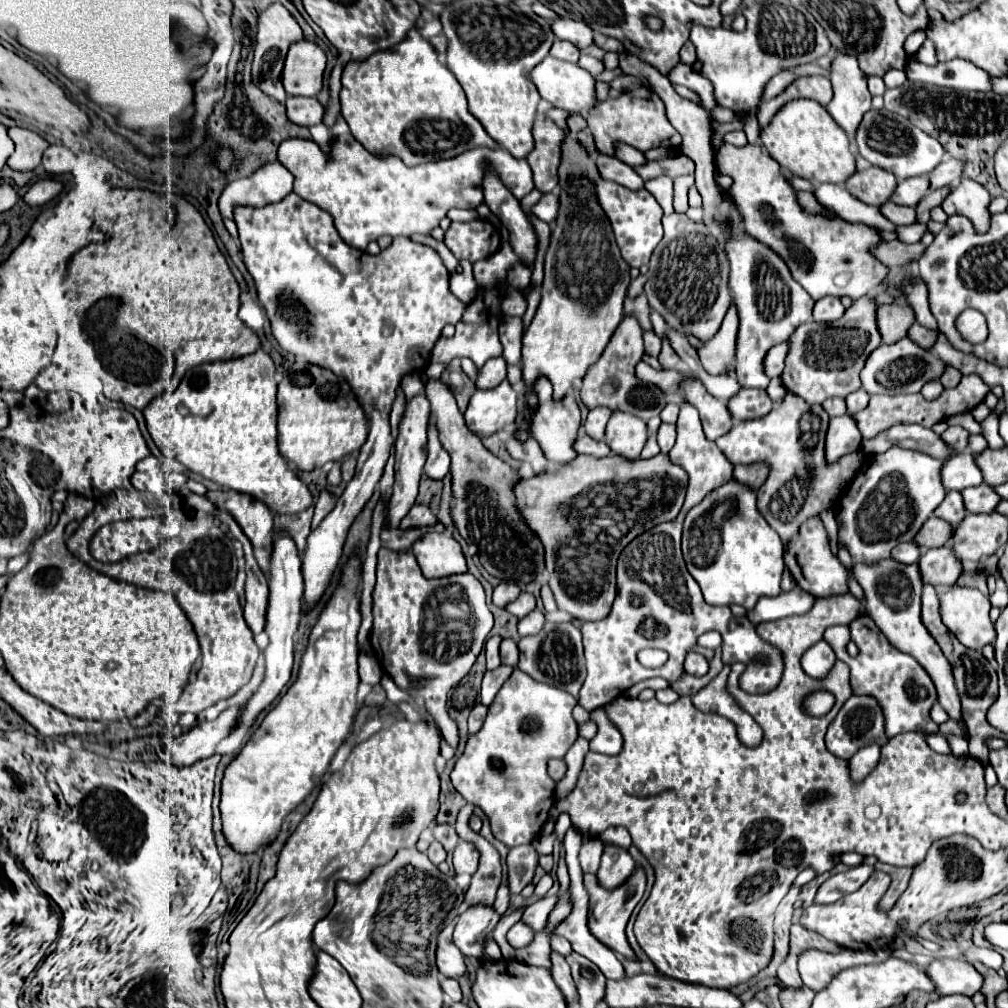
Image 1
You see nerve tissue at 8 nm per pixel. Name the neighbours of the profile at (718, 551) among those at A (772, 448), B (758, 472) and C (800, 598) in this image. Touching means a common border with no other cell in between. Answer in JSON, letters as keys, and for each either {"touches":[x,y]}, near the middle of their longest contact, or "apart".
{"A":{"touches":[766,520]},"B":{"touches":[743,485]},"C":{"touches":[761,597]}}

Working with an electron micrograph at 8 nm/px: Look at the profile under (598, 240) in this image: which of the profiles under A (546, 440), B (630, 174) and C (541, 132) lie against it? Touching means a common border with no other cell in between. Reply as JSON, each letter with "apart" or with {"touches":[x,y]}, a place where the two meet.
{"A":{"touches":[551,386]},"B":{"touches":[597,167]},"C":{"touches":[558,161]}}

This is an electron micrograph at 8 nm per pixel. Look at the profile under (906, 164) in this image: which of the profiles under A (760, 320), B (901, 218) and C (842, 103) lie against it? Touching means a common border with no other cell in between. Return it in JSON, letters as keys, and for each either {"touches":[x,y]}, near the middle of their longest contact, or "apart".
{"A":"apart","B":"apart","C":{"touches":[858,123]}}

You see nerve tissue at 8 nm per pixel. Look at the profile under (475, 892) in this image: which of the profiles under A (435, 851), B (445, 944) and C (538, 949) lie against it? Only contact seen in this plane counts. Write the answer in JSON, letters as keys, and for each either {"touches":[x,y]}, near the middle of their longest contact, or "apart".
{"A":"apart","B":"apart","C":"apart"}

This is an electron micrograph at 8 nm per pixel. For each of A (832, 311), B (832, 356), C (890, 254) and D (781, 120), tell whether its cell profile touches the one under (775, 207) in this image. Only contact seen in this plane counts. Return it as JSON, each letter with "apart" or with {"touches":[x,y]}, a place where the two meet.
{"A":{"touches":[827,296]},"B":{"touches":[861,296]},"C":{"touches":[877,258]},"D":{"touches":[772,158]}}

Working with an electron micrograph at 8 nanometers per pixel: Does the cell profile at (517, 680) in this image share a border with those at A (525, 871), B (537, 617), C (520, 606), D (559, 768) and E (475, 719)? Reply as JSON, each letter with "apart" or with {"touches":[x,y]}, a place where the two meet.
{"A":{"touches":[520,844]},"B":"apart","C":"apart","D":{"touches":[547,767]},"E":{"touches":[482,723]}}

